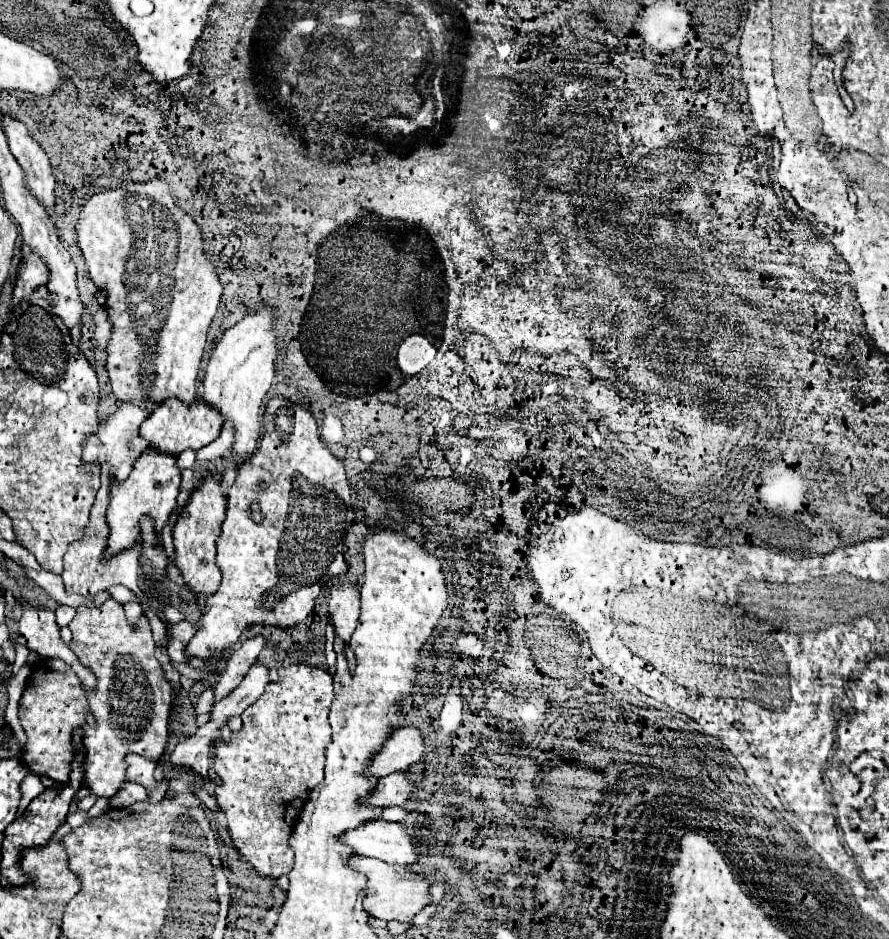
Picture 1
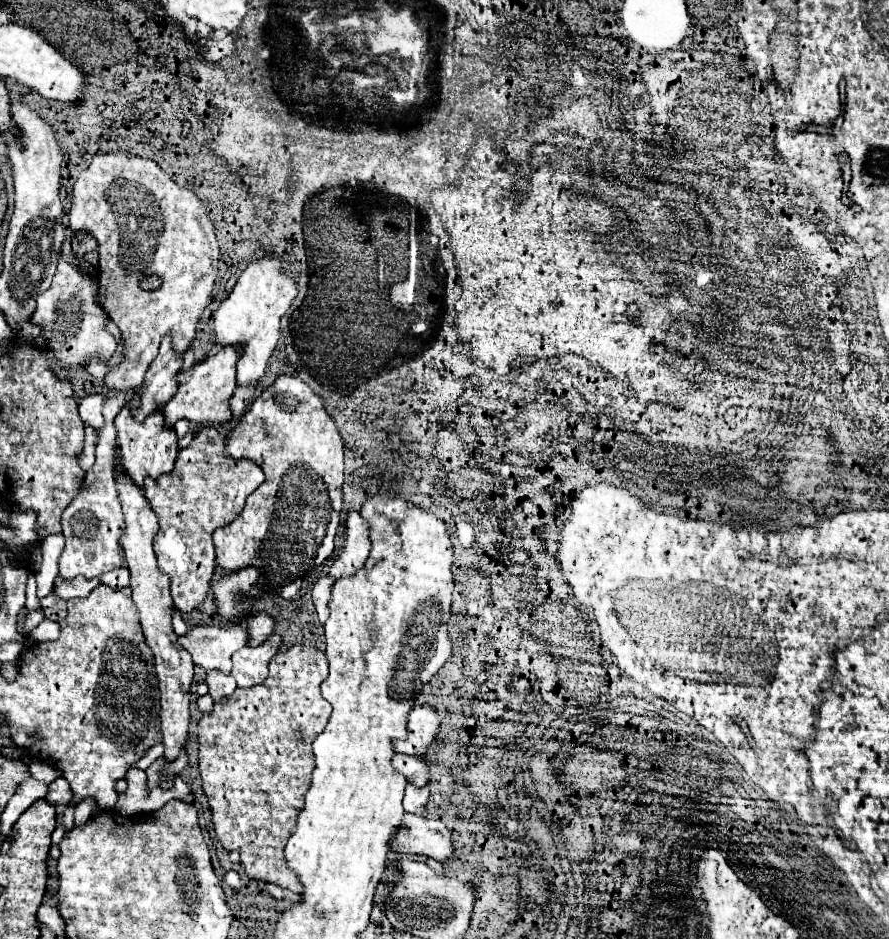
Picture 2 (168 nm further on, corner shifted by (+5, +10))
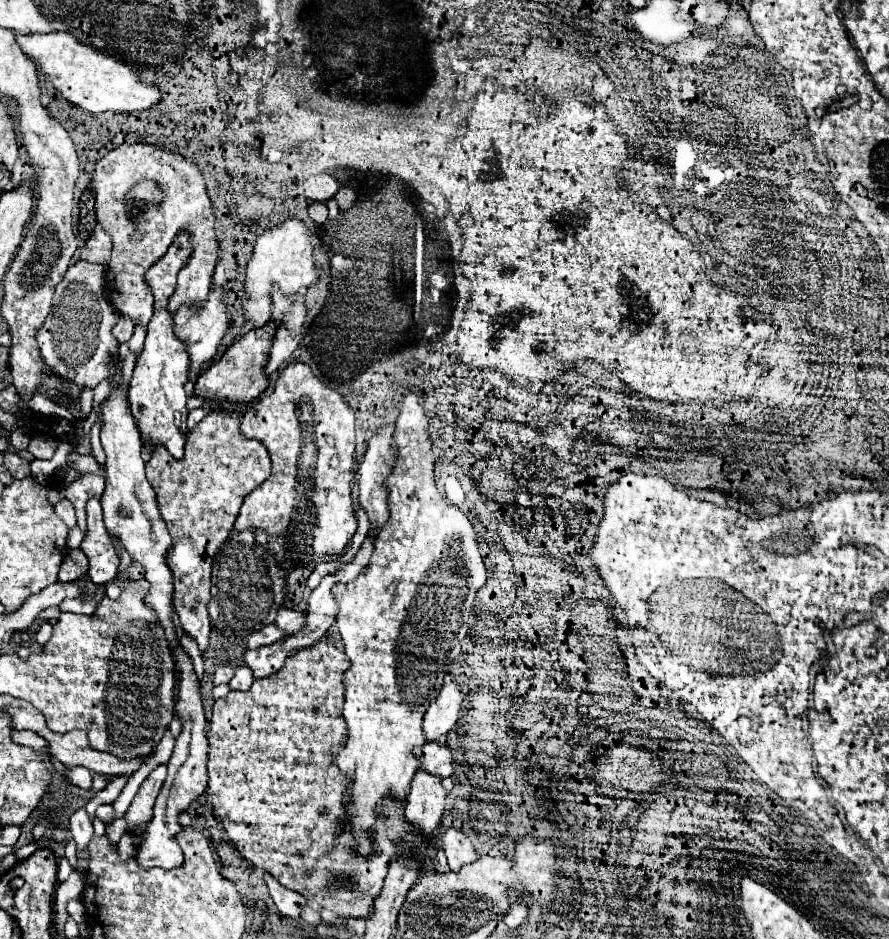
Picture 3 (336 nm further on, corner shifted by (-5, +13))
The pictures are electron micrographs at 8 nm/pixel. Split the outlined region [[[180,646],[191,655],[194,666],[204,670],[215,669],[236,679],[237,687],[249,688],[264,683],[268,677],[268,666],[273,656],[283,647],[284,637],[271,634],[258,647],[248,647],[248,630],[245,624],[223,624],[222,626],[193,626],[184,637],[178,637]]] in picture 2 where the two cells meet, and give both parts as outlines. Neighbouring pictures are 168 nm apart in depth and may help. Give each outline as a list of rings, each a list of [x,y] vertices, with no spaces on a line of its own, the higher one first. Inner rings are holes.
[[[223,624],[222,626],[193,626],[184,637],[178,637],[180,646],[191,655],[194,666],[204,670],[215,669],[225,675],[232,671],[232,656],[248,644],[245,624]]]
[[[271,634],[265,643],[258,647],[247,645],[238,649],[232,656],[232,671],[237,687],[249,688],[264,683],[268,677],[268,666],[273,656],[283,647],[284,637]]]

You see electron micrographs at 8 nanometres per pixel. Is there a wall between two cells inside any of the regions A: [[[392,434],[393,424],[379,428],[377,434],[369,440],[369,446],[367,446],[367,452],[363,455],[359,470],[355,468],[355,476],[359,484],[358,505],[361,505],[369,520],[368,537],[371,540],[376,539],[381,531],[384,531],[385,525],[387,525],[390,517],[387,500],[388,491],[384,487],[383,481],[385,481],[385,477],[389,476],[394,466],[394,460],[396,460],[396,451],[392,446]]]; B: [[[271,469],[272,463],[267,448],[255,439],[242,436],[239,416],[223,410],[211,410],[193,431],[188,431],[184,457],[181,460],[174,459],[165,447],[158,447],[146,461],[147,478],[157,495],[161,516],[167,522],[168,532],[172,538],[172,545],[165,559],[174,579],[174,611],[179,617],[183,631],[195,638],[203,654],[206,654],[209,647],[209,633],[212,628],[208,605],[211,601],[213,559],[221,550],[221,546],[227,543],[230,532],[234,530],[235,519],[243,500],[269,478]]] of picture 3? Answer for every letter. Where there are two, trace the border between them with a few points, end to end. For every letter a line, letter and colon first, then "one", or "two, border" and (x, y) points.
A: one
B: one

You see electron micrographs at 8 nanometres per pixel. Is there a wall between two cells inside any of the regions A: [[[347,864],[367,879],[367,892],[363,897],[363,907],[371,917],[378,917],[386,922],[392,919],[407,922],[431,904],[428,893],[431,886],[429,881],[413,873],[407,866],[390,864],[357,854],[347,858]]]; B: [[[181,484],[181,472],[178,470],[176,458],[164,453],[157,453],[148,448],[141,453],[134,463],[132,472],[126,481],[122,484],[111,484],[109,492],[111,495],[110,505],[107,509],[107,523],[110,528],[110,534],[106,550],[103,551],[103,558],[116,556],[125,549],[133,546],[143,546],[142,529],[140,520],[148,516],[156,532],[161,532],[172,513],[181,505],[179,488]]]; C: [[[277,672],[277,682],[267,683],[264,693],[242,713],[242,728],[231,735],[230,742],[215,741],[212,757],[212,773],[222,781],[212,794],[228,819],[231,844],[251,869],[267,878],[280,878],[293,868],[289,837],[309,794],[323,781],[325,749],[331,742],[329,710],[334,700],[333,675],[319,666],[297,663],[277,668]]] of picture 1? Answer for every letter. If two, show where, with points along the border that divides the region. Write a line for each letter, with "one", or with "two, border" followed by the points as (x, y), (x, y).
A: one
B: one
C: one

